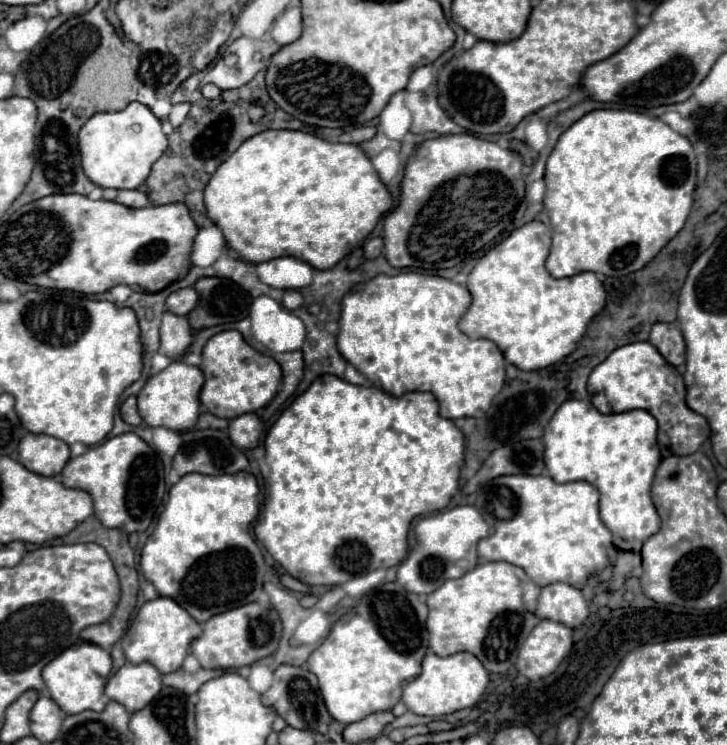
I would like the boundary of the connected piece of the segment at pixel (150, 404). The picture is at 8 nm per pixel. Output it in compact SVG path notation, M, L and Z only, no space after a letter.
M174 360L166 370L148 378L146 386L138 394L138 412L148 426L162 426L168 430L192 428L200 414L200 390L204 386L204 374L196 366L188 366L182 360Z

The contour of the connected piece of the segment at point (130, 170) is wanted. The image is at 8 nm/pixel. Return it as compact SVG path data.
M130 102L120 112L96 112L78 134L84 174L102 188L138 188L146 182L152 164L166 150L166 134L152 110Z

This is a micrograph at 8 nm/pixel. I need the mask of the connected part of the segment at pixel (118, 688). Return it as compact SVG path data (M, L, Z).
M124 664L108 678L106 696L120 702L130 714L142 710L162 688L160 672L148 664Z

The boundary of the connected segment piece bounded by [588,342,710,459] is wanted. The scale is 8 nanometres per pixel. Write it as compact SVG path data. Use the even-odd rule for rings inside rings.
M634 342L616 348L588 376L588 394L594 408L602 414L620 414L636 408L650 412L658 423L657 442L663 459L672 455L672 452L676 456L694 454L710 436L706 418L692 412L684 402L686 388L682 384L682 376L650 342Z

